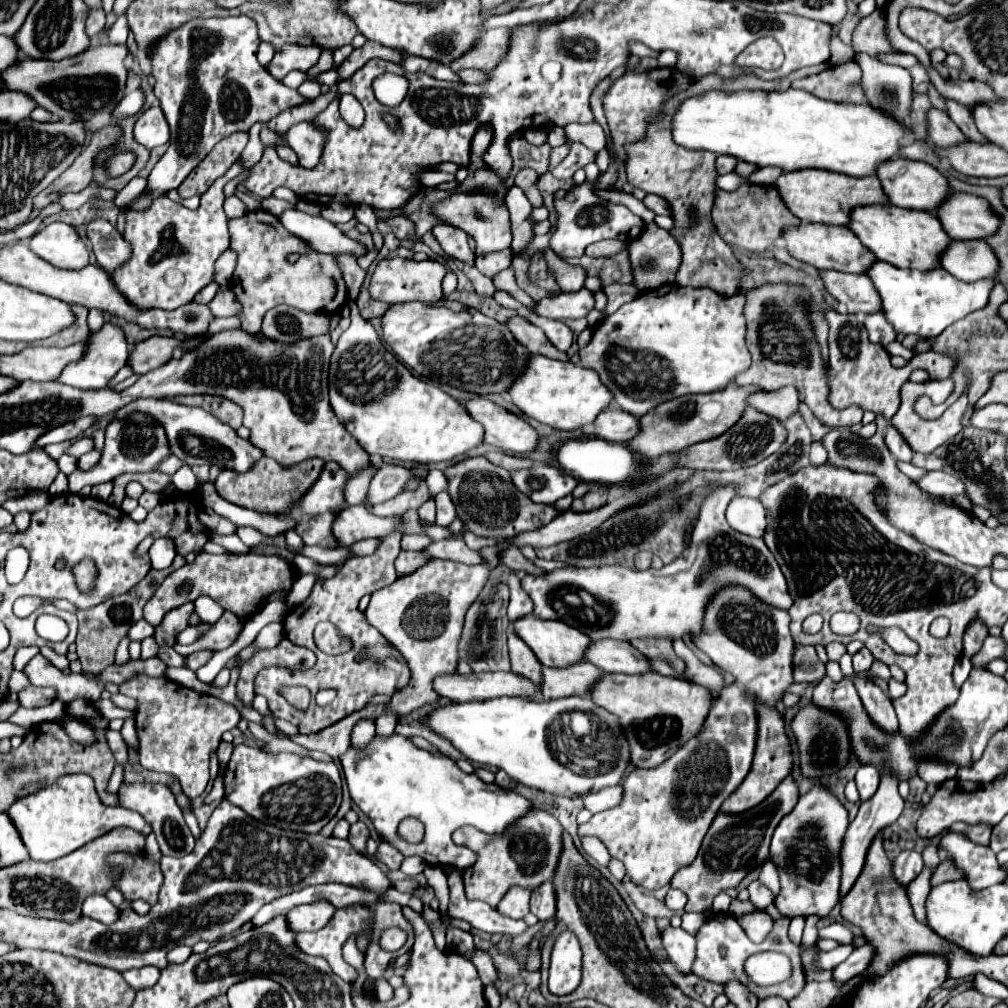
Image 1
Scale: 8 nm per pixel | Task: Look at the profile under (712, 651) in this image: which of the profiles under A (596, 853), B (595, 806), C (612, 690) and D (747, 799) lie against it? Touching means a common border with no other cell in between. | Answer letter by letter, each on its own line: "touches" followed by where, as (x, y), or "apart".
A: touches (601, 842)
B: touches (616, 804)
C: touches (684, 744)
D: touches (754, 750)

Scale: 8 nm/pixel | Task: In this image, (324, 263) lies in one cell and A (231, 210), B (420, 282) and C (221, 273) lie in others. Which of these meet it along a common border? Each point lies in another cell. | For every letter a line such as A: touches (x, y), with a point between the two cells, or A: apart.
A: touches (238, 217)
B: apart
C: touches (235, 265)

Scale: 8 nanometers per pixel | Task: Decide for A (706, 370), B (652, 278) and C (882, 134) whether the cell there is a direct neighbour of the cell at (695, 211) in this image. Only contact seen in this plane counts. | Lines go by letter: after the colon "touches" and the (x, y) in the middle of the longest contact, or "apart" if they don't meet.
A: touches (706, 287)
B: touches (681, 254)
C: touches (705, 93)

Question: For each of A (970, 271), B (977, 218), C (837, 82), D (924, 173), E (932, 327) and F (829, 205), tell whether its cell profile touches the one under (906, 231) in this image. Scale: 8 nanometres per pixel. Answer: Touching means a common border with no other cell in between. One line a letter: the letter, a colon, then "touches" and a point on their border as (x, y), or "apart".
A: touches (942, 252)
B: touches (941, 226)
C: apart
D: touches (911, 209)
E: touches (905, 267)
F: touches (864, 205)

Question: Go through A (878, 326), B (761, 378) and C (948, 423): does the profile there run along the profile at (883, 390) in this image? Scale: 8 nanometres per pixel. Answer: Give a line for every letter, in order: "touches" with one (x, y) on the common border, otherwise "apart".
A: touches (868, 336)
B: touches (829, 393)
C: touches (899, 399)

